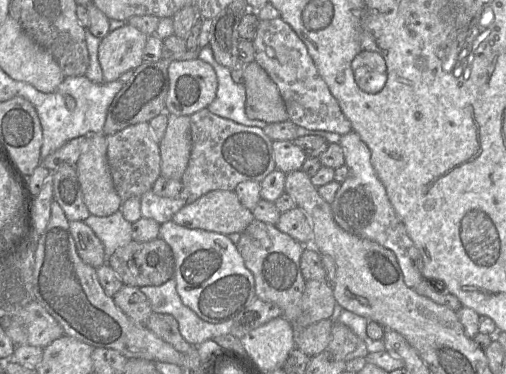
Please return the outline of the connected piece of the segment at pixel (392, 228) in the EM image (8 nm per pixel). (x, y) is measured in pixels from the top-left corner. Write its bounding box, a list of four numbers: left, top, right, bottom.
[330,130,423,289]

